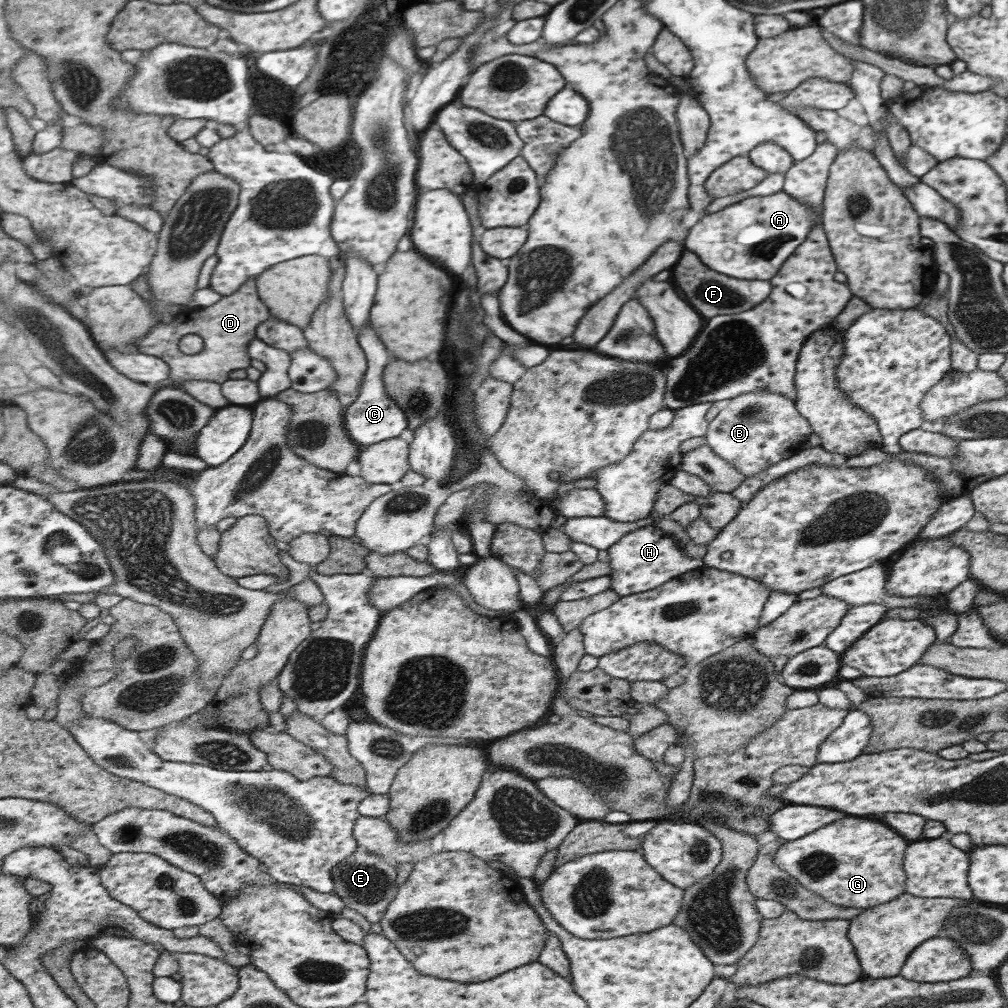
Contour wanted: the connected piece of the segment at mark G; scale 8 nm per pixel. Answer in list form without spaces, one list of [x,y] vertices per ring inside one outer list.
[[[845,816],[821,829],[813,830],[813,833],[805,837],[785,841],[776,851],[775,863],[801,886],[827,902],[837,906],[868,909],[893,901],[904,892],[907,882],[903,866],[905,848],[908,848],[907,842],[879,819]]]

